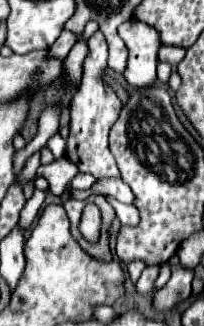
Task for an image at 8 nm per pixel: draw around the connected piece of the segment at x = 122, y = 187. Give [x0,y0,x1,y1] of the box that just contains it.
[89,178,133,204]

